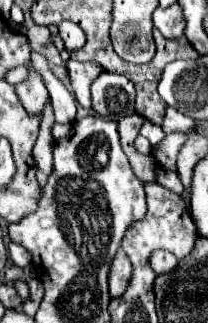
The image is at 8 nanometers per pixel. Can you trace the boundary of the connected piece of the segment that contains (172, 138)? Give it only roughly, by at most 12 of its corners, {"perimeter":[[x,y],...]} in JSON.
{"perimeter":[[169,134],[153,156],[163,168],[175,170],[183,134]]}

